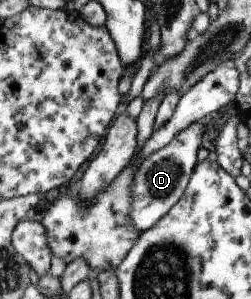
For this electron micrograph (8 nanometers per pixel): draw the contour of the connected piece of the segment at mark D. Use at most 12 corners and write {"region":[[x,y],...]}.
{"region":[[188,124],[140,162],[129,216],[153,226],[183,194],[203,125]]}

